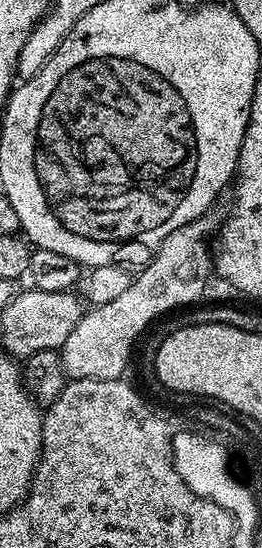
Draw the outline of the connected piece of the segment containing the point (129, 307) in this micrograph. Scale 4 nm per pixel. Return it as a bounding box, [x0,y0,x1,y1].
[60,215,219,381]

